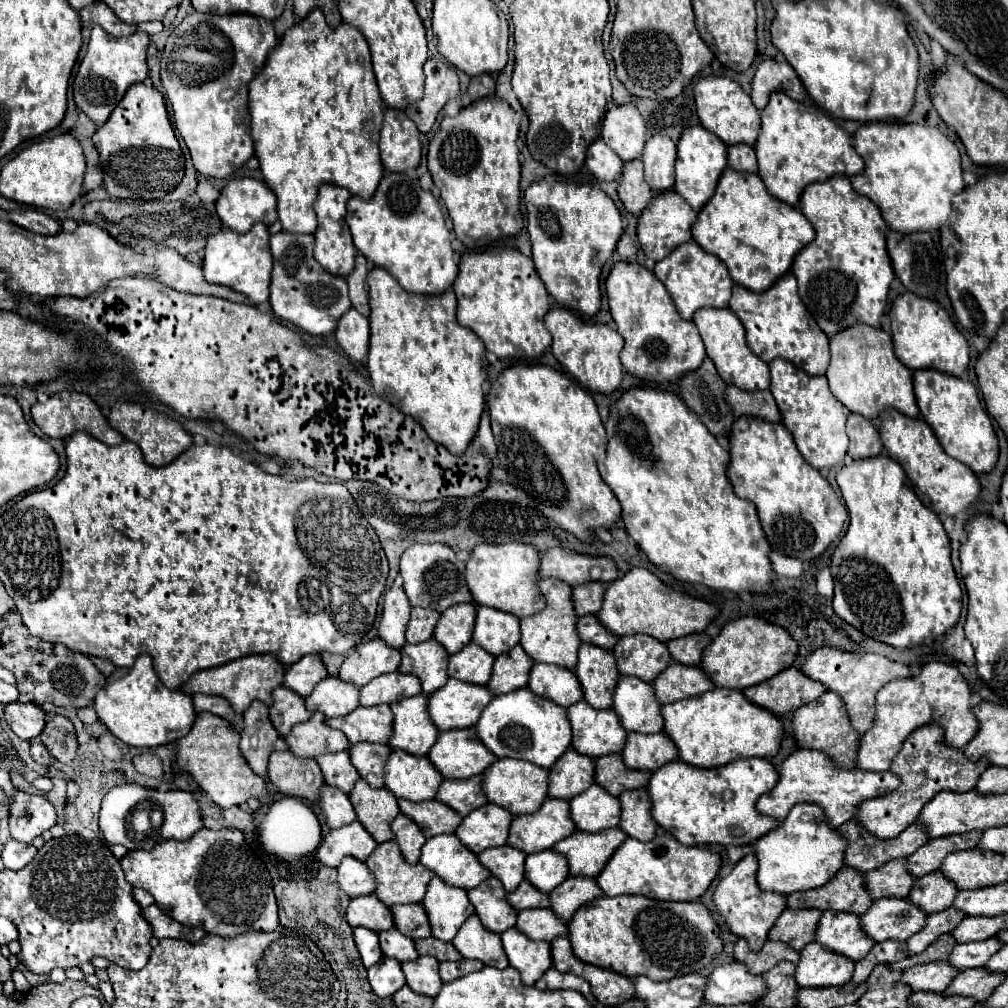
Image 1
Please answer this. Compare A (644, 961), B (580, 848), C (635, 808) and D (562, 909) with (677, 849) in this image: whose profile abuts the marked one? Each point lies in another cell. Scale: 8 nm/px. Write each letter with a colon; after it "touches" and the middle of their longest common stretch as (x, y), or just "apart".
A: touches (650, 897)
B: touches (611, 856)
C: touches (640, 839)
D: touches (598, 886)

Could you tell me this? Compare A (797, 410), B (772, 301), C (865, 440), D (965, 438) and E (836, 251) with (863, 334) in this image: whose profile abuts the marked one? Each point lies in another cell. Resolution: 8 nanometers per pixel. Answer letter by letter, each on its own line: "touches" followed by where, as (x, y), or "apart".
A: touches (834, 395)
B: touches (829, 355)
C: touches (863, 416)
D: touches (914, 394)
E: touches (854, 326)

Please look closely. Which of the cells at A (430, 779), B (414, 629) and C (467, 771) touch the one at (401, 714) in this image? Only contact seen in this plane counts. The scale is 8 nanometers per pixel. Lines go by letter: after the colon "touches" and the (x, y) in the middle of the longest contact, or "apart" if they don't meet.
A: touches (409, 753)
B: apart
C: touches (433, 744)

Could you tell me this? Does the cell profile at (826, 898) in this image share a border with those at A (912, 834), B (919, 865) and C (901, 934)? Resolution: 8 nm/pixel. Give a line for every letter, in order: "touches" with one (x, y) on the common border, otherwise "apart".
A: touches (854, 869)
B: apart
C: touches (867, 910)

